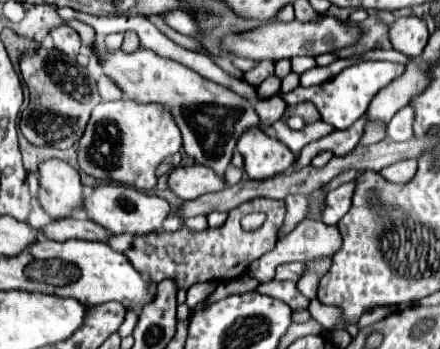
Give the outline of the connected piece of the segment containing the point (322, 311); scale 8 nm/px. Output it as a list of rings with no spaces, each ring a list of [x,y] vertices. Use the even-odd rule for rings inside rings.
[[[312,299],[312,303],[310,303],[310,315],[316,319],[316,321],[320,321],[322,323],[322,327],[324,329],[328,329],[328,331],[332,331],[332,327],[340,321],[340,309],[334,309],[332,305],[322,305],[318,299]]]

